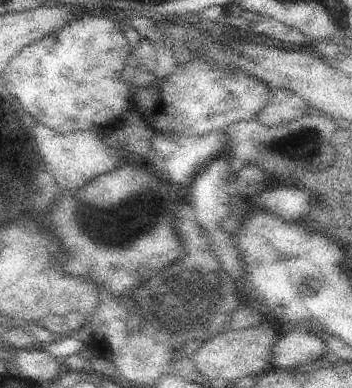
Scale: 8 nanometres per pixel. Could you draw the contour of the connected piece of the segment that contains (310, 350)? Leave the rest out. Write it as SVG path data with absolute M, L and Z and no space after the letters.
M285 328L287 332L280 337L273 348L274 368L295 370L329 354L326 342L320 334L305 328Z

